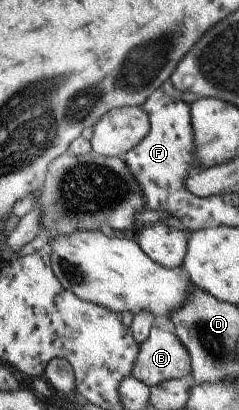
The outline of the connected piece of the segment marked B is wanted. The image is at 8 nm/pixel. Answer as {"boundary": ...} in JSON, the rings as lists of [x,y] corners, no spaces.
{"boundary":[[[152,325],[150,334],[138,347],[131,376],[150,389],[168,379],[188,378],[190,373],[190,359],[188,359],[188,353],[180,344],[180,341],[170,331],[158,329],[158,327]]]}

